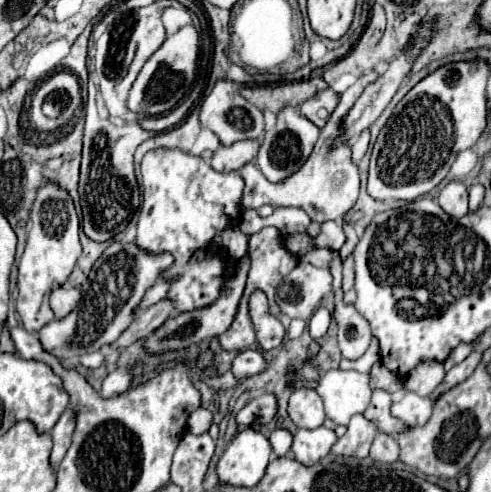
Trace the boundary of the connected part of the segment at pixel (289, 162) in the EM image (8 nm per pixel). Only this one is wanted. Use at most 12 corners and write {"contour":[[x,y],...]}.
{"contour":[[282,107],[256,155],[268,181],[308,159],[320,129]]}

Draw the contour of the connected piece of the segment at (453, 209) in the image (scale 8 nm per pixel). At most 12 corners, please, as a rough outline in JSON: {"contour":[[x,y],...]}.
{"contour":[[450,181],[438,199],[452,217],[468,213],[468,189]]}

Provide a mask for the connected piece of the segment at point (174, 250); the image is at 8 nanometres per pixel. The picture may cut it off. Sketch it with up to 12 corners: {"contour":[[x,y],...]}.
{"contour":[[148,151],[138,247],[170,251],[178,313],[210,305],[234,263],[240,171]]}

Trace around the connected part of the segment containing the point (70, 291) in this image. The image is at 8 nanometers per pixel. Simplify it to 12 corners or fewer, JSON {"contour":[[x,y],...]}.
{"contour":[[62,285],[50,295],[58,319],[66,317],[80,301],[76,287]]}

